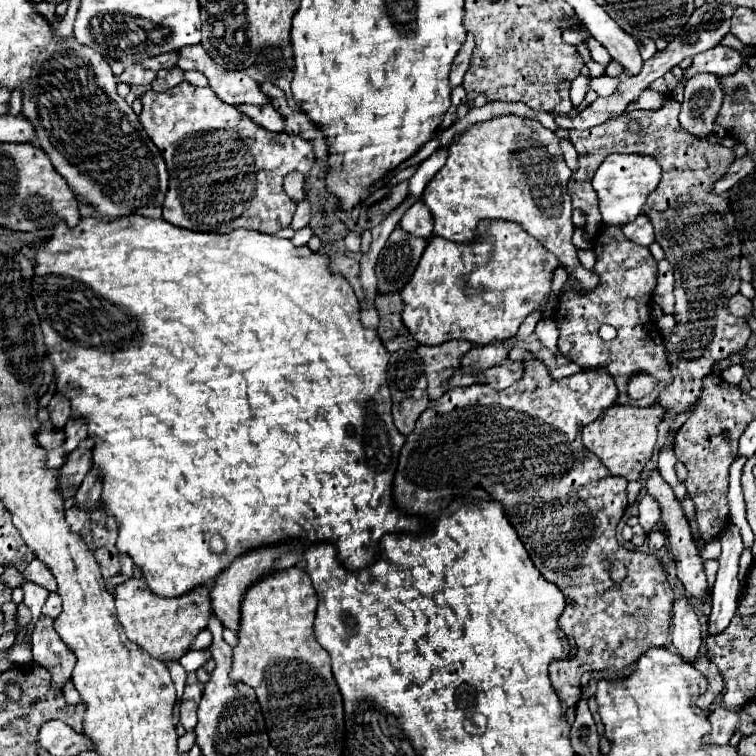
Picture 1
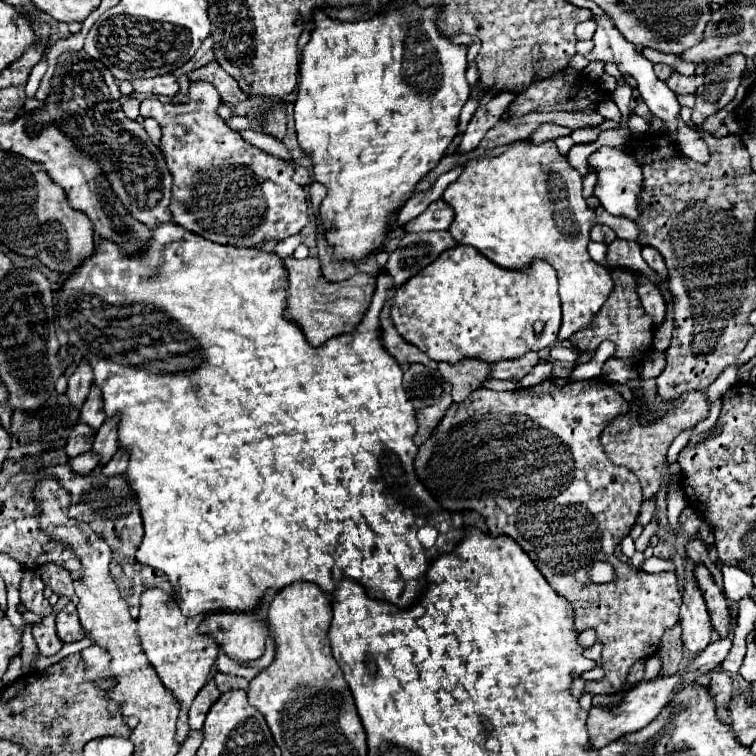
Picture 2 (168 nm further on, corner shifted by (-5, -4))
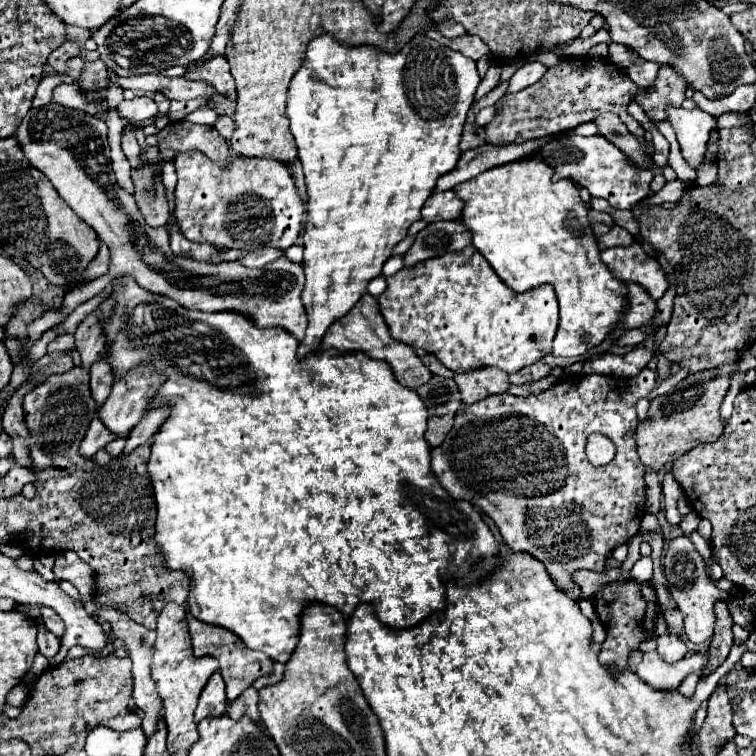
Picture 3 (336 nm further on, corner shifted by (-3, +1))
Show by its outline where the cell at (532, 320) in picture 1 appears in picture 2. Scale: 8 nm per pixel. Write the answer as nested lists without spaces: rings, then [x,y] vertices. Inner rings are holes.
[[[528,352],[522,358],[514,360],[500,360],[490,364],[490,378],[500,378],[500,380],[520,380],[524,374],[530,372],[530,368],[538,364],[538,354]]]

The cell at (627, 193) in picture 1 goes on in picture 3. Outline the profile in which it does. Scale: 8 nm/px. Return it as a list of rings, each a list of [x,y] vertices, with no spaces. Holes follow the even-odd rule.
[[[556,135],[546,145],[530,153],[540,157],[554,169],[554,181],[570,179],[580,187],[586,187],[592,197],[606,199],[616,209],[632,209],[644,201],[650,193],[650,181],[654,179],[650,169],[640,169],[626,159],[626,155],[602,135],[580,137],[580,135]]]

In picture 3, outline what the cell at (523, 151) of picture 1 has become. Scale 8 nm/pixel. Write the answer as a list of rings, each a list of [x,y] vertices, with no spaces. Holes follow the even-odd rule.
[[[514,161],[480,173],[478,177],[454,187],[454,193],[466,203],[462,221],[472,231],[472,245],[488,259],[498,277],[514,293],[526,293],[532,287],[544,283],[550,283],[554,287],[560,319],[552,355],[574,357],[584,355],[588,349],[600,345],[614,331],[614,327],[622,319],[624,309],[628,309],[628,299],[625,297],[628,289],[622,281],[619,287],[622,297],[614,295],[608,289],[608,281],[614,275],[600,259],[600,249],[588,223],[588,209],[578,195],[578,187],[570,185],[570,181],[552,183],[552,173],[554,169],[546,169],[542,161],[526,161],[526,165]]]

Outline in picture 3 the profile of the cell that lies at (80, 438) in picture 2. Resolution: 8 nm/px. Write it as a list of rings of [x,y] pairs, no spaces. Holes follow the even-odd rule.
[[[94,417],[94,421],[90,423],[90,429],[88,429],[88,433],[80,445],[80,455],[82,457],[94,457],[96,451],[106,447],[114,439],[116,439],[116,435],[112,431],[108,431],[98,417]]]

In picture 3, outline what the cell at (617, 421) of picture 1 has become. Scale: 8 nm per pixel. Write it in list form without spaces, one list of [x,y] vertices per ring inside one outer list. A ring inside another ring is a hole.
[[[726,361],[714,369],[702,373],[690,373],[684,381],[676,385],[672,393],[658,395],[650,403],[648,419],[638,425],[636,441],[638,455],[648,469],[660,471],[664,465],[674,463],[686,451],[702,443],[714,443],[722,437],[726,423],[720,419],[720,405],[730,387],[730,375],[738,369],[738,361]]]

